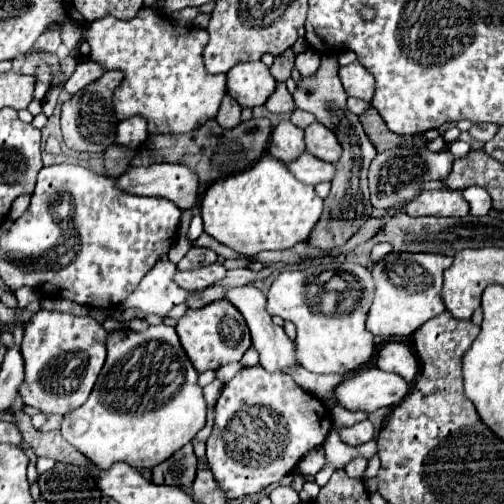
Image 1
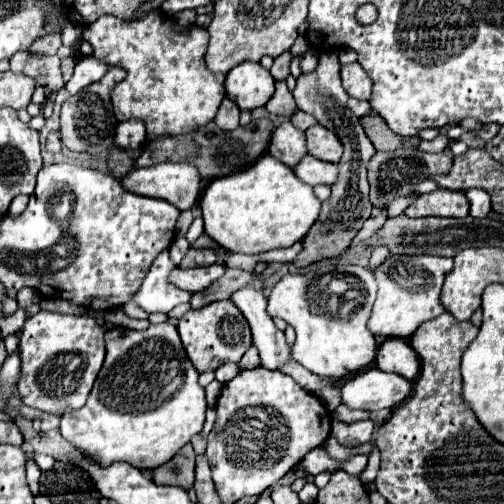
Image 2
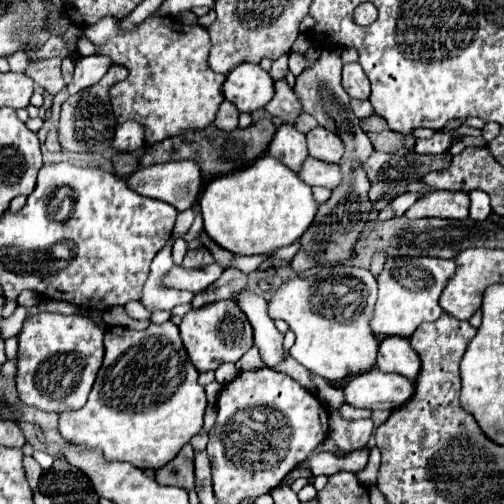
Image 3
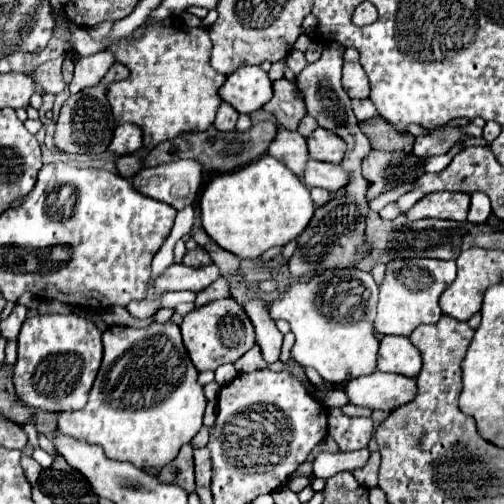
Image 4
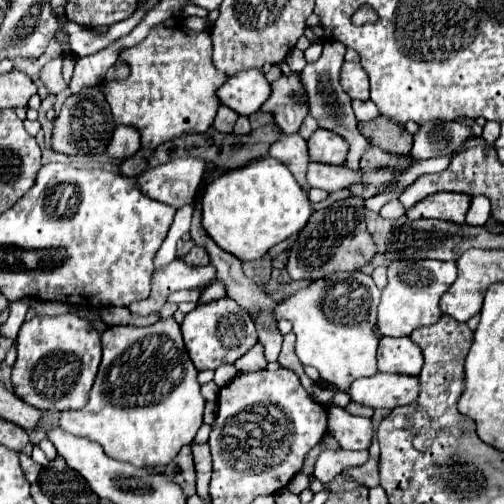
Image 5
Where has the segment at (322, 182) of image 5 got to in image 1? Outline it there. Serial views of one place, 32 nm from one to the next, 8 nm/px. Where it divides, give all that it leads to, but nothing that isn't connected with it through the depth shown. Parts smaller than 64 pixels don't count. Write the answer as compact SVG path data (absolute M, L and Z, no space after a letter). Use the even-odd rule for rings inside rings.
M302 152L296 160L286 162L286 168L304 184L318 184L324 180L332 180L334 176L334 164L324 162L308 152Z

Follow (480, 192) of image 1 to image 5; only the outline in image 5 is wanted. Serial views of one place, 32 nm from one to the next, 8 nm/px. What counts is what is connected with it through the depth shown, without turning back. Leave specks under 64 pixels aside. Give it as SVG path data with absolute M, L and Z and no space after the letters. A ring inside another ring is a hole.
M472 196L470 210L466 214L466 222L472 226L480 226L490 216L490 200L486 196Z

